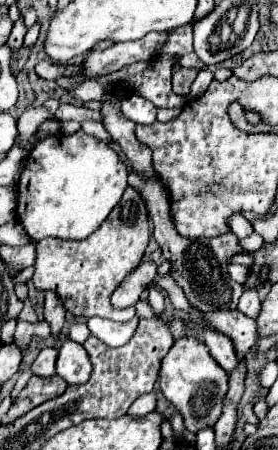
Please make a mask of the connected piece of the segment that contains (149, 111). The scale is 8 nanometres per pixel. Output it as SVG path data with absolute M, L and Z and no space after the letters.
M126 94L122 100L122 114L136 124L152 124L156 120L156 106L140 94Z

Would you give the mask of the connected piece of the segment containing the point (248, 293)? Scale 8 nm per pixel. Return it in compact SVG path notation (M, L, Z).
M256 288L244 290L244 294L240 296L240 302L238 302L238 310L250 318L256 318L260 314L260 298L258 298Z

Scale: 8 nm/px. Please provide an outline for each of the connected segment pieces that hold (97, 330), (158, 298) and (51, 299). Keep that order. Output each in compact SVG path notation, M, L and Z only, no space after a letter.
M88 318L88 328L90 332L100 338L104 344L108 346L122 346L124 342L130 340L138 326L138 318L134 318L128 324L118 324L112 320L104 320L104 318Z
M152 282L147 286L147 290L149 292L148 301L155 315L160 317L165 309L164 297L158 292L157 286Z
M46 290L46 294L44 294L44 318L50 322L52 334L60 332L60 328L64 324L64 314L66 314L66 308L64 308L60 296Z

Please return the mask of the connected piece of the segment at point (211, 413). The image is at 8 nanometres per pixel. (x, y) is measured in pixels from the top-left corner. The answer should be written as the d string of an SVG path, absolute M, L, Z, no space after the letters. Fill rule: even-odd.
M194 338L176 340L174 346L168 350L168 354L162 358L158 376L162 394L184 416L184 424L188 430L198 432L200 428L212 426L220 418L222 398L226 396L228 390L228 374L214 362L214 358L210 358L206 346L194 342Z

